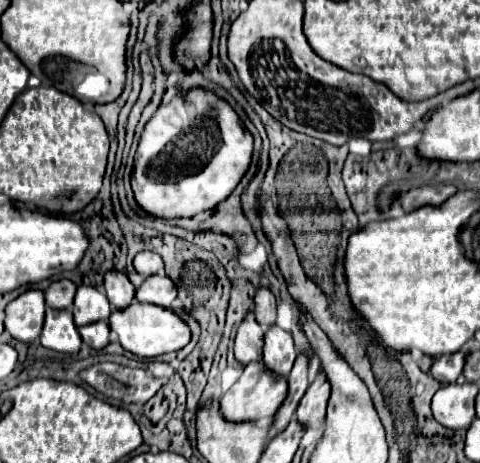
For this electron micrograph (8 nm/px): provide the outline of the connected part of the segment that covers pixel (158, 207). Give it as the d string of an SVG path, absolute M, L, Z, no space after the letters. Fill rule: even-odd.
M193 86L187 92L175 96L165 106L161 106L155 112L155 116L147 122L135 154L131 188L137 204L153 216L163 218L197 216L203 210L209 210L219 202L227 200L227 196L237 188L241 178L247 174L251 166L251 156L253 156L253 136L243 126L239 114L231 108L231 104L209 88Z

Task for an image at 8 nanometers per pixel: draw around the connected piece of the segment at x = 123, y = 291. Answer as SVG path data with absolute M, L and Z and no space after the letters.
M115 270L105 274L105 292L115 310L127 308L131 304L131 300L135 298L135 288L129 282L129 278Z

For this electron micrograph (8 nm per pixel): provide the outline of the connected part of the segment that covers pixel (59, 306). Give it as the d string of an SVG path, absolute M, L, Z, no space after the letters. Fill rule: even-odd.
M55 280L45 292L45 304L55 310L67 310L73 304L77 286L71 280Z

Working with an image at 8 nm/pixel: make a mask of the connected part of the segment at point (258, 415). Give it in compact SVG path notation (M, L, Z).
M249 362L241 374L241 378L223 394L221 398L221 412L231 422L243 422L243 420L261 420L261 418L273 418L281 404L285 402L289 394L289 382L283 376L273 374L265 368L263 362Z

